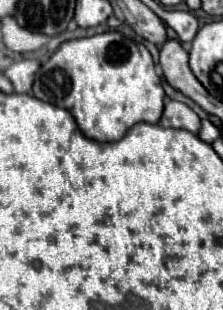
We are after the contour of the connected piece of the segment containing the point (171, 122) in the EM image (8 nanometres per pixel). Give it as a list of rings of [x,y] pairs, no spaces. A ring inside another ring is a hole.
[[[177,100],[165,102],[165,110],[163,110],[163,116],[161,116],[159,124],[165,126],[165,128],[185,128],[193,134],[197,134],[199,128],[201,128],[199,116],[187,104],[177,102]]]

